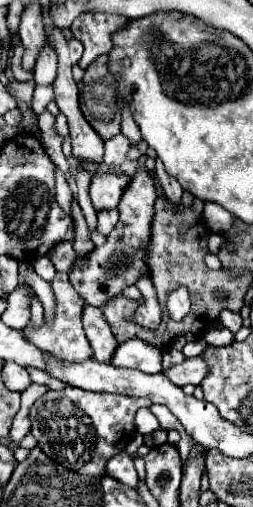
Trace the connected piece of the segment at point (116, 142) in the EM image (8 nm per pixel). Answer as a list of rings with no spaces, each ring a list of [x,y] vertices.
[[[117,134],[111,140],[105,140],[105,164],[111,170],[117,170],[125,160],[125,154],[129,152],[129,148],[131,148],[129,140],[123,134]]]

